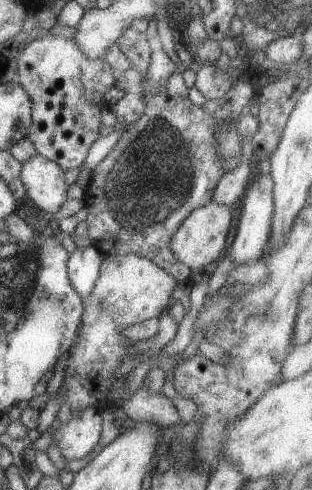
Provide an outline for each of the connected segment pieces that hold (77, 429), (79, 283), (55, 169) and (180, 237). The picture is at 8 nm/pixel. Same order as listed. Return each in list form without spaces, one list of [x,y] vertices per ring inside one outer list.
[[[93,408],[71,413],[67,424],[59,427],[55,441],[63,458],[83,458],[93,449],[101,434],[101,411]]]
[[[92,245],[86,247],[76,246],[72,252],[68,253],[66,262],[68,277],[73,288],[82,298],[86,299],[91,292],[98,277],[98,268],[103,259],[103,254],[99,253]]]
[[[39,153],[20,163],[18,177],[26,188],[25,194],[43,214],[50,217],[67,199],[65,192],[68,186],[63,180],[63,173],[55,162],[43,158]]]
[[[211,201],[202,207],[193,209],[187,218],[176,228],[175,234],[169,239],[169,248],[174,259],[193,270],[203,268],[215,258],[219,258],[225,250],[225,238],[229,232],[231,210],[233,206],[218,205]]]

